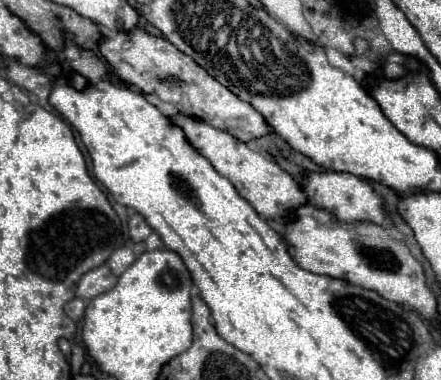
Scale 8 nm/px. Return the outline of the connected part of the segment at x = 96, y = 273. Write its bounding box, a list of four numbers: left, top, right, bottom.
[75,264,117,300]

